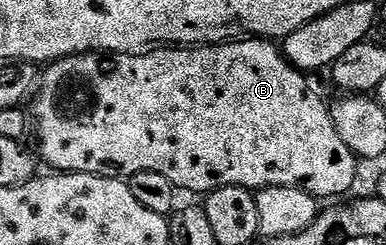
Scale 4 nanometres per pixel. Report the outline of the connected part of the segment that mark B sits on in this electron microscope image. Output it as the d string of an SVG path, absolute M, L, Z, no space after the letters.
M242 37L242 38L239 38L239 39L238 39L238 40L237 40L237 41L223 41L223 42L221 42L221 43L219 43L219 44L217 44L217 45L190 45L190 46L186 46L186 45L182 45L182 46L179 46L179 47L177 47L177 46L174 46L174 45L170 45L170 46L167 46L167 47L166 47L166 48L165 48L165 49L164 49L164 50L161 50L161 51L164 51L164 52L162 52L162 53L156 53L156 52L157 52L157 51L154 51L154 52L151 52L151 53L131 53L131 54L129 54L129 55L110 55L110 56L109 56L109 57L107 57L107 56L106 56L106 55L105 55L105 54L102 54L102 53L91 53L91 54L88 54L88 55L70 55L70 56L68 56L68 57L67 57L67 58L66 58L66 59L55 59L55 60L54 60L54 62L53 62L53 63L51 63L51 64L49 64L49 66L47 66L47 67L46 67L46 68L45 68L45 70L43 70L43 71L42 71L42 72L41 72L41 75L40 75L40 86L39 86L39 88L38 88L38 90L37 90L37 92L36 92L36 96L35 96L35 99L34 99L34 100L33 100L33 103L34 103L34 102L35 102L35 103L34 103L34 107L33 107L33 106L32 106L32 118L33 118L33 120L34 120L34 122L35 122L35 124L36 124L36 136L37 136L37 135L38 135L38 151L39 151L39 152L38 152L38 151L37 151L37 154L38 154L38 155L39 155L39 156L40 156L40 159L41 159L41 155L40 155L40 154L42 154L42 159L43 159L43 161L44 161L44 162L46 162L46 163L47 163L47 165L48 165L48 166L50 166L50 167L47 167L47 168L50 168L50 169L53 169L53 170L54 170L54 171L55 171L55 172L58 172L58 173L73 173L73 174L75 174L75 175L99 175L99 176L100 176L100 177L108 177L108 178L109 178L109 179L124 179L124 180L127 180L127 181L129 181L129 180L130 180L130 179L131 179L131 177L132 177L132 176L134 176L134 175L135 175L135 174L136 174L136 173L144 173L144 172L145 172L145 171L151 171L151 172L152 172L152 173L160 173L160 174L161 174L161 175L163 175L163 177L168 177L168 181L172 181L172 182L173 182L173 183L174 183L174 186L175 186L175 188L178 188L178 189L181 189L181 190L182 190L182 187L183 187L183 189L184 189L184 190L186 190L186 191L195 191L195 193L196 193L196 194L198 194L198 195L199 195L199 197L205 197L205 196L207 196L207 195L209 195L209 194L210 194L210 192L211 192L211 191L214 191L214 190L216 190L216 189L217 189L217 187L227 187L227 186L228 186L228 185L236 185L236 186L237 186L237 187L249 187L249 188L251 188L251 189L261 189L261 188L264 188L264 187L301 187L301 188L302 188L302 190L303 190L303 191L307 191L307 192L308 192L308 193L309 193L309 195L312 195L312 196L315 196L315 197L317 197L317 198L318 198L318 199L319 199L319 200L322 200L322 201L325 201L325 199L326 199L326 198L328 198L328 197L329 197L329 195L342 195L342 194L344 194L344 193L345 193L345 191L346 191L346 190L348 190L348 189L349 189L349 187L350 187L350 186L352 186L352 185L353 185L353 183L354 183L354 178L356 178L356 177L357 177L357 175L358 175L358 166L360 166L360 163L359 163L359 160L358 160L358 159L357 159L357 158L356 158L356 157L355 157L355 155L353 155L353 153L351 153L351 152L350 152L350 150L349 150L349 149L348 149L348 145L344 145L344 141L343 141L343 140L342 140L342 138L341 138L341 137L340 137L340 133L336 133L336 125L335 125L335 124L334 124L334 122L333 122L333 121L332 121L332 117L331 117L331 116L330 116L330 107L329 107L329 106L327 106L327 104L325 104L325 105L324 105L324 104L322 104L322 99L321 99L321 97L320 97L320 96L318 96L318 95L317 95L317 93L316 93L316 92L314 92L314 91L313 91L313 89L312 89L312 88L310 88L310 83L309 83L309 81L308 81L308 80L306 80L306 79L309 79L309 78L307 78L307 76L306 76L306 75L305 75L305 74L303 74L303 72L301 72L301 71L299 71L299 70L298 70L298 68L296 68L296 67L293 67L293 65L291 65L291 63L289 63L289 61L288 61L288 60L287 60L287 59L286 59L286 57L285 57L285 55L283 55L283 54L282 54L282 52L281 52L281 50L279 50L279 48L278 48L278 47L277 47L277 46L275 46L275 44L274 44L274 43L273 43L273 42L271 42L271 40L269 40L269 39L255 39L255 38L253 38L253 37Z

